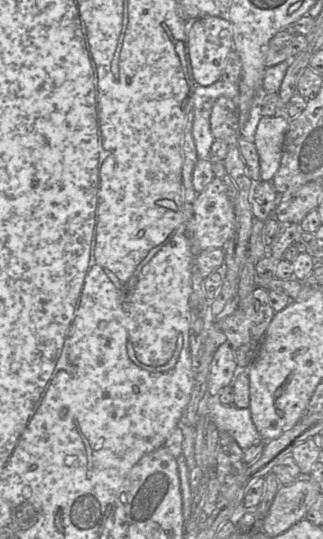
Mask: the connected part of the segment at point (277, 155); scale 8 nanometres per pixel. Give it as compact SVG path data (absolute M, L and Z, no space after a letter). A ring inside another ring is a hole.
M275 115L262 117L258 123L254 142L259 156L262 180L271 181L280 166L289 121L286 115Z

